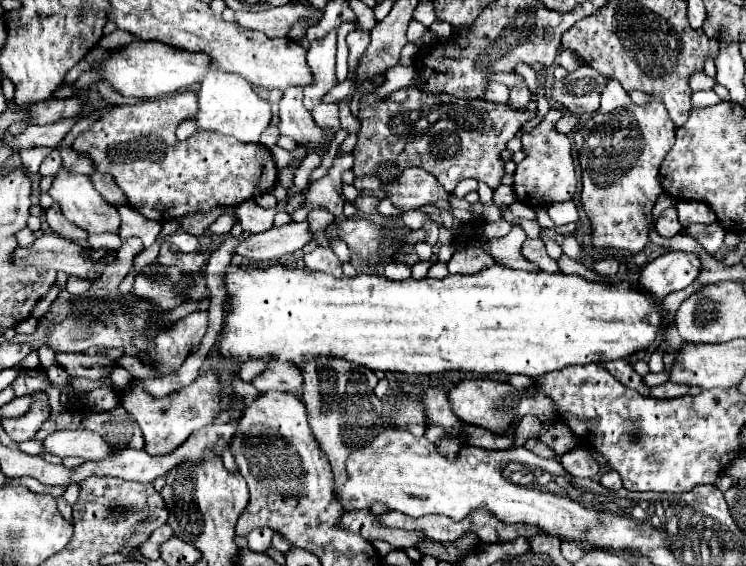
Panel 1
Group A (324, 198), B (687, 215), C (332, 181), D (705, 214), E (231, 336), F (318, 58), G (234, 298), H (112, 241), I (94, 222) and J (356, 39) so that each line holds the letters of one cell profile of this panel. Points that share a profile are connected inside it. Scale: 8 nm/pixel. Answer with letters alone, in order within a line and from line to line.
A C
B D
E G
F
H
I
J

